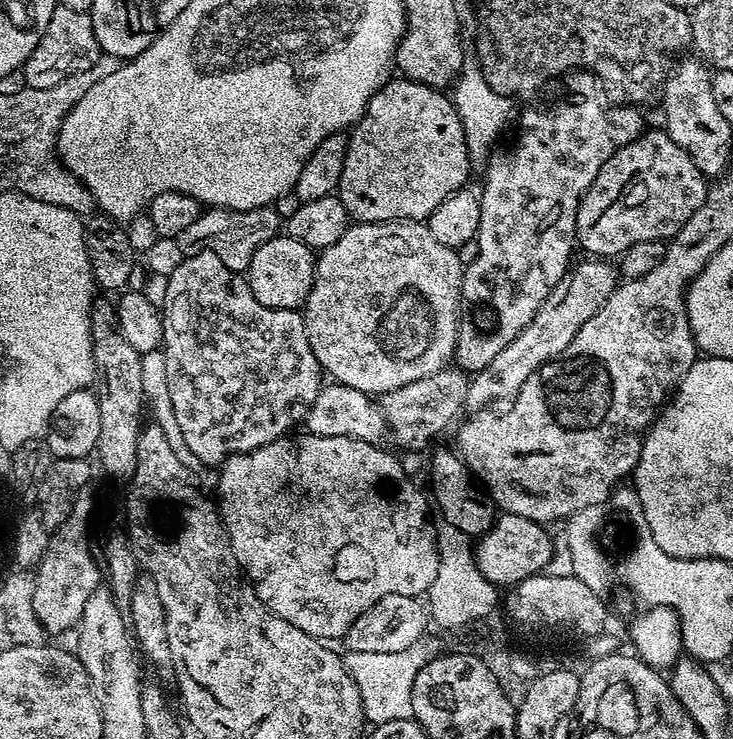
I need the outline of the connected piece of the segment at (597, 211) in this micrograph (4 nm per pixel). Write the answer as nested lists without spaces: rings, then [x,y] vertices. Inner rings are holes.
[[[645,131],[628,144],[622,144],[598,170],[592,185],[580,200],[577,210],[576,237],[579,247],[588,251],[592,258],[616,258],[634,242],[651,240],[671,241],[690,222],[690,214],[702,206],[710,184],[704,173],[698,170],[694,158],[667,131]]]

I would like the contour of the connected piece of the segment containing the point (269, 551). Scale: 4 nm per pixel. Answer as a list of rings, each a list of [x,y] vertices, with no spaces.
[[[311,434],[303,435],[297,440],[292,440],[293,438],[275,440],[253,452],[239,452],[236,456],[229,456],[218,468],[220,472],[218,511],[229,535],[228,541],[234,558],[240,564],[241,573],[256,589],[260,601],[278,618],[290,622],[290,626],[298,626],[298,630],[310,634],[314,639],[321,642],[336,642],[332,640],[339,641],[344,638],[359,616],[387,595],[400,594],[420,598],[427,593],[439,568],[437,531],[430,519],[427,495],[416,489],[416,484],[408,477],[407,470],[384,449],[384,446],[362,442],[353,436],[326,438]]]

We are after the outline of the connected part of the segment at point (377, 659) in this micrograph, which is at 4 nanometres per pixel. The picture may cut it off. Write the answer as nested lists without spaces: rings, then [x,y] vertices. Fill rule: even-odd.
[[[419,642],[406,650],[394,653],[358,653],[349,651],[346,656],[348,672],[364,699],[364,710],[369,717],[376,716],[379,722],[412,719],[412,691],[418,670],[427,664],[434,649],[427,642]]]

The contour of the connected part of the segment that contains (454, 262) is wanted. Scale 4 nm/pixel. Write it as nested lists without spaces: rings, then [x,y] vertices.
[[[391,220],[381,224],[349,223],[346,234],[334,242],[334,246],[323,249],[316,256],[316,273],[307,300],[302,305],[306,334],[310,342],[310,350],[314,350],[314,358],[318,358],[321,369],[328,372],[333,381],[345,384],[354,390],[362,390],[369,394],[383,394],[390,390],[398,390],[410,382],[418,382],[430,374],[442,371],[453,359],[456,350],[456,334],[460,330],[462,305],[460,302],[460,285],[464,283],[464,268],[458,262],[455,248],[442,246],[434,234],[430,234],[427,223],[419,220]]]

